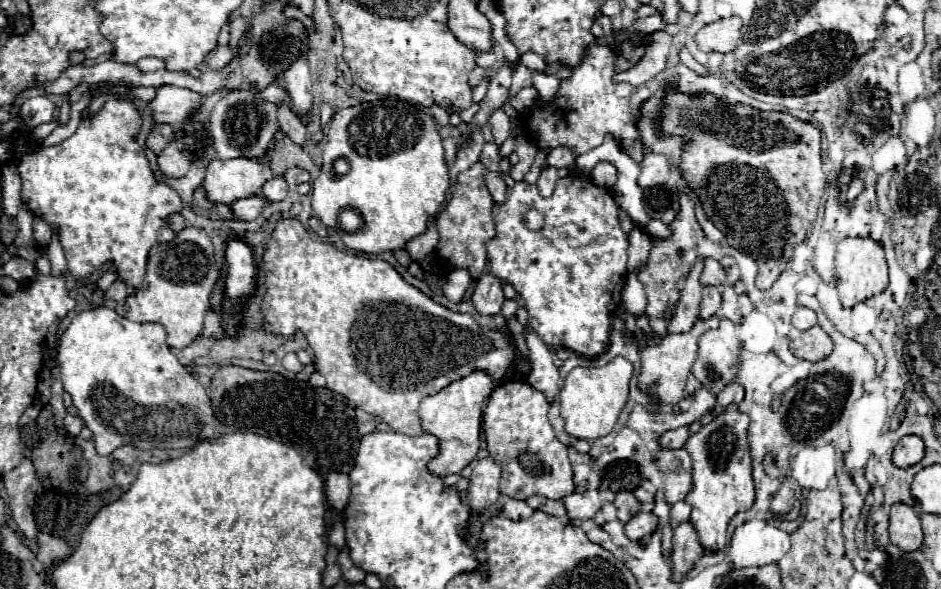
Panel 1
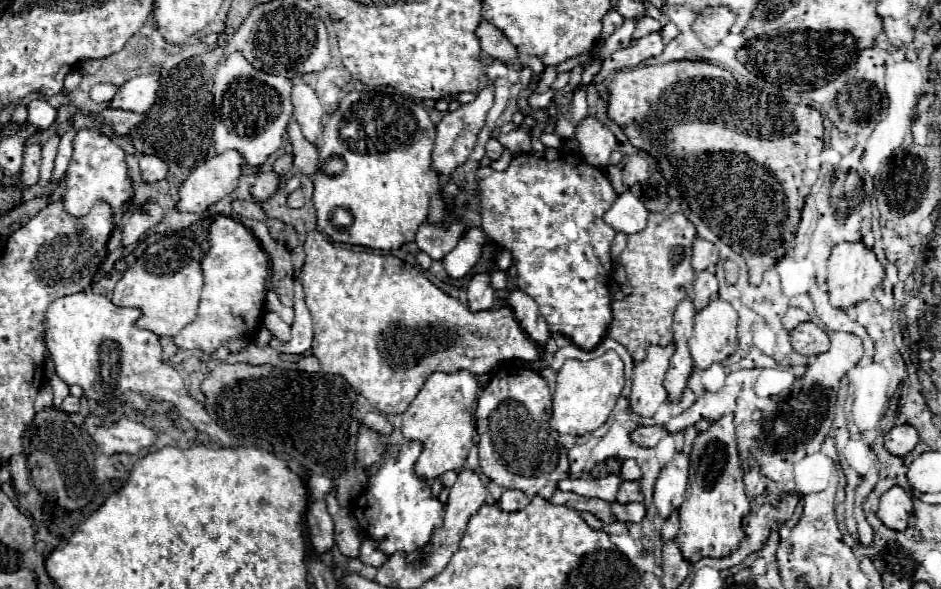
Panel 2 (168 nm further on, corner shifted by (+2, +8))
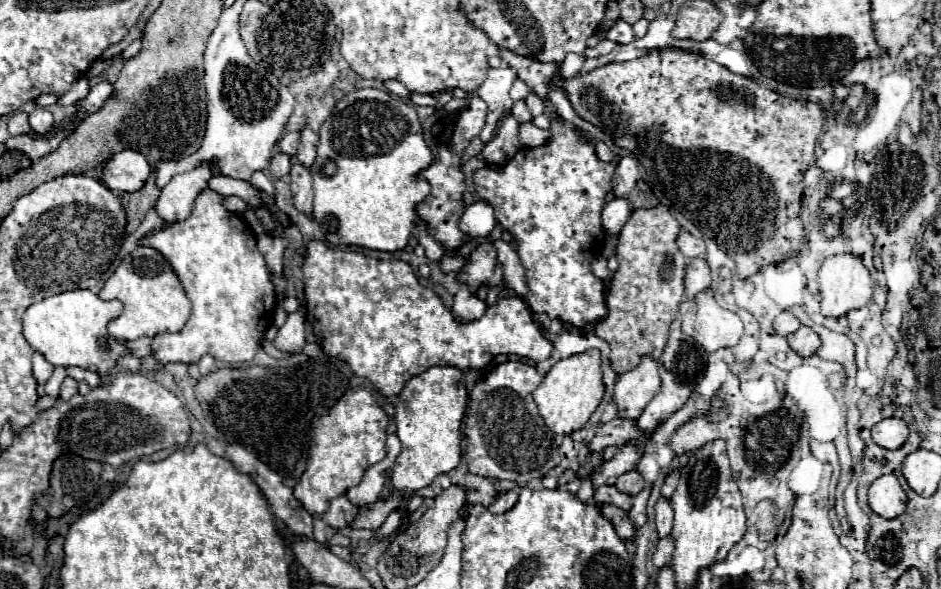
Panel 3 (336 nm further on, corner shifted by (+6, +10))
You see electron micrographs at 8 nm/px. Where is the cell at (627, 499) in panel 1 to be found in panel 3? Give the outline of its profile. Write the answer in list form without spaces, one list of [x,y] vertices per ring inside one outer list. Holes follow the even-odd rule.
[[[637,470],[625,472],[621,478],[617,478],[617,484],[615,484],[617,490],[621,490],[623,494],[629,494],[629,496],[639,494],[643,490],[643,486],[645,486],[645,480]]]

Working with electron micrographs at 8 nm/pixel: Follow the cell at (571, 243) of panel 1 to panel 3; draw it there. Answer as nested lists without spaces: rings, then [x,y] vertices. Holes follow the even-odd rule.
[[[551,122],[551,140],[539,148],[519,148],[519,152],[503,166],[485,166],[475,172],[475,192],[479,200],[489,202],[495,210],[497,222],[513,236],[517,254],[527,270],[527,304],[531,312],[545,312],[551,320],[557,318],[575,328],[599,322],[607,314],[605,286],[591,272],[591,262],[601,254],[605,232],[601,226],[601,210],[607,192],[611,190],[615,168],[601,162],[595,154],[595,144],[579,138],[573,126]]]

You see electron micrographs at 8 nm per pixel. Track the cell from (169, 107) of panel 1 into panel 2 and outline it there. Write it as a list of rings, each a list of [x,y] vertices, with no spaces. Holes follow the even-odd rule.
[[[149,74],[149,76],[137,76],[133,80],[127,80],[123,86],[119,86],[109,106],[119,110],[131,110],[131,112],[147,112],[155,102],[159,78],[161,78],[159,74]]]

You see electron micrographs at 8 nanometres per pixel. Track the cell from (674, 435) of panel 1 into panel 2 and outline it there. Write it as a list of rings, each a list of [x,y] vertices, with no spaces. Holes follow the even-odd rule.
[[[637,426],[633,432],[631,432],[631,440],[639,446],[645,446],[645,448],[653,448],[657,446],[657,442],[661,438],[665,438],[669,432],[665,428],[657,428],[657,426]]]

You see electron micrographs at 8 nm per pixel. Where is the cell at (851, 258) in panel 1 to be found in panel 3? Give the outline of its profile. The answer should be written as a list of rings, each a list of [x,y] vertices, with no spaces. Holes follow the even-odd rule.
[[[855,254],[829,256],[819,270],[819,292],[821,292],[821,314],[823,316],[845,316],[853,308],[861,308],[871,300],[873,280],[861,258]]]

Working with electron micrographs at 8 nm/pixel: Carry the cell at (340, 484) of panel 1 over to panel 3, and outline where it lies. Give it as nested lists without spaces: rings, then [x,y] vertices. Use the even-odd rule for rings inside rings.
[[[337,496],[329,502],[327,512],[323,514],[323,522],[333,528],[347,528],[355,520],[357,512],[359,512],[359,508],[353,506],[347,500],[347,496]]]

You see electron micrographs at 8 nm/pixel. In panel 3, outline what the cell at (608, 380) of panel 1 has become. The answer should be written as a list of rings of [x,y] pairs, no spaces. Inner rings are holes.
[[[589,350],[585,354],[559,360],[549,370],[541,386],[533,392],[533,398],[545,424],[555,434],[571,434],[575,430],[581,430],[589,422],[591,414],[597,410],[597,406],[603,400],[603,392],[605,392],[605,384],[601,376],[601,352]]]

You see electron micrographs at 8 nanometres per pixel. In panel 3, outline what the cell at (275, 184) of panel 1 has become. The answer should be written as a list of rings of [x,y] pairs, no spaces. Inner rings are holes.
[[[289,132],[281,138],[281,142],[277,146],[283,154],[289,154],[293,158],[297,154],[297,144],[299,144],[299,132]]]

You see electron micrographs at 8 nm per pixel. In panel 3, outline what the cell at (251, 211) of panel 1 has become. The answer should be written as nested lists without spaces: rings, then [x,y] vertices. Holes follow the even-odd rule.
[[[277,154],[273,156],[271,160],[271,176],[273,178],[283,178],[285,174],[289,174],[289,168],[291,168],[291,158],[285,156],[285,154]]]

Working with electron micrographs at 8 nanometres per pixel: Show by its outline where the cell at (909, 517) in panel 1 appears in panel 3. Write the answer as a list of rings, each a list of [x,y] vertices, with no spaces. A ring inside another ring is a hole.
[[[885,474],[877,478],[869,488],[869,506],[875,514],[885,520],[897,518],[905,512],[907,494],[903,492],[895,474]]]

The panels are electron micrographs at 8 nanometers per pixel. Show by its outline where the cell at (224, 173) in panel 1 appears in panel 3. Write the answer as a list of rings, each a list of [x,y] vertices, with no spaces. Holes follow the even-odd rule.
[[[199,164],[191,172],[177,174],[173,180],[161,190],[159,200],[155,204],[159,216],[165,222],[181,222],[189,218],[195,206],[197,194],[209,188],[209,178],[213,178],[215,168],[211,164]]]

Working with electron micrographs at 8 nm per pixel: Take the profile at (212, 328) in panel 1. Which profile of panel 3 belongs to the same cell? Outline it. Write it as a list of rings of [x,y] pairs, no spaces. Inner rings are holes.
[[[205,190],[195,200],[195,214],[183,222],[149,236],[145,244],[159,250],[169,262],[173,272],[179,276],[191,304],[191,318],[179,334],[159,334],[153,338],[153,354],[161,364],[167,362],[199,362],[205,354],[213,354],[215,360],[223,362],[249,362],[261,348],[263,332],[273,324],[275,290],[269,282],[269,270],[263,254],[257,250],[257,240],[251,226],[237,214],[223,208],[223,196],[213,190]]]

